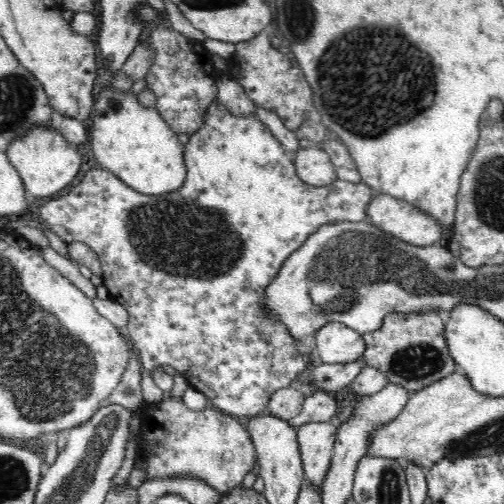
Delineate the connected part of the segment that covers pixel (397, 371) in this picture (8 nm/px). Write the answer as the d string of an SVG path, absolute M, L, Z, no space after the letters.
M438 308L422 311L388 311L380 328L362 334L364 350L357 360L383 374L391 384L411 393L454 373L455 362L447 348Z

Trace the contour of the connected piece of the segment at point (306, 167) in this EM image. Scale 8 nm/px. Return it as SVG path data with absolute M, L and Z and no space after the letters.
M300 147L298 152L292 154L292 159L297 175L306 183L323 185L332 179L338 179L331 166L330 157L326 156L323 148Z

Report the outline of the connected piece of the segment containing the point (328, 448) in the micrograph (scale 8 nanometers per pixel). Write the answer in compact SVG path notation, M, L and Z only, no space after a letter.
M306 422L296 428L305 478L322 494L326 472L334 455L336 424L334 422Z

